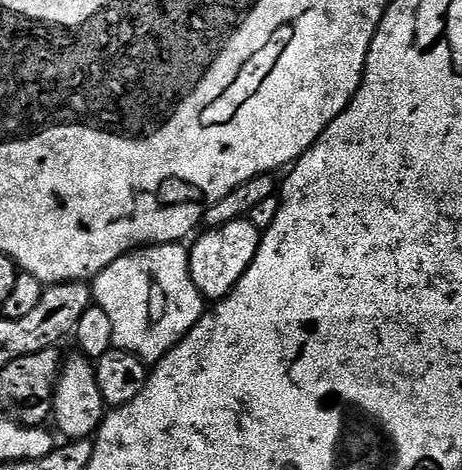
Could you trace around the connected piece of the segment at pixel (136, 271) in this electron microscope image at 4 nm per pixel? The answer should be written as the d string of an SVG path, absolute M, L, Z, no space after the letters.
M177 242L157 243L153 247L138 248L130 251L127 255L121 256L117 261L113 261L113 265L109 265L100 275L95 276L93 280L93 299L101 309L105 309L105 314L109 316L109 321L113 321L114 350L128 351L137 356L137 358L142 359L144 363L154 365L158 363L160 359L164 359L164 357L185 338L189 333L189 329L193 329L193 325L197 325L197 321L203 316L205 300L191 276L191 252L186 246L183 246L184 244L182 242Z

